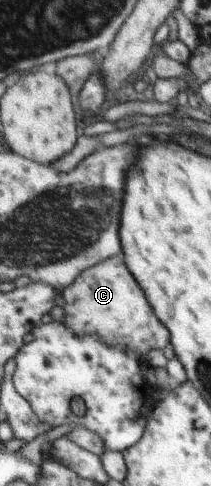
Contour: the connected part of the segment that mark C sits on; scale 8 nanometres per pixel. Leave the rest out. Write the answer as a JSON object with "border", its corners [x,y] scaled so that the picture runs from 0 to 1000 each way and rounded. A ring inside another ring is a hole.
{"border":[[[578,523],[526,527],[427,551],[408,551],[346,584],[289,597],[289,607],[308,619],[308,630],[294,632],[303,640],[299,667],[379,695],[431,691],[479,698],[507,712],[630,720],[659,726],[664,739],[692,737],[716,718],[810,718],[810,679],[796,679],[754,660],[725,632],[697,619],[687,599],[602,553]]]}

